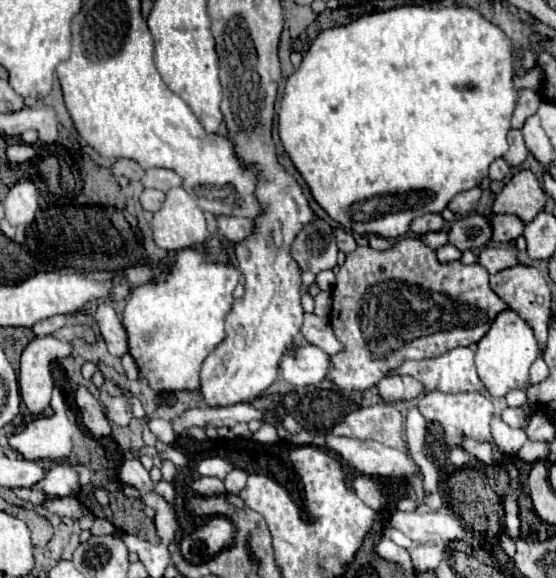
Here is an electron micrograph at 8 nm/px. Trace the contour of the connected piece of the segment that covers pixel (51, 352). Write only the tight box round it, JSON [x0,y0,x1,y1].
[19,335,71,415]

